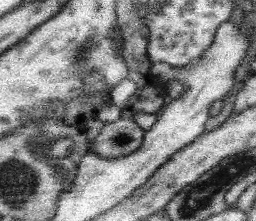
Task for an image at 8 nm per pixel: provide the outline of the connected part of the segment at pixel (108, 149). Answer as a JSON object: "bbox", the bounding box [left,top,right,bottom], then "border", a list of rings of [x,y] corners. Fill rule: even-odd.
{"bbox":[92,118,144,159],"border":[[[129,118],[101,124],[97,136],[92,140],[92,149],[98,157],[106,159],[124,157],[142,144],[144,130]]]}

